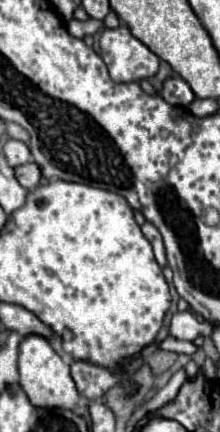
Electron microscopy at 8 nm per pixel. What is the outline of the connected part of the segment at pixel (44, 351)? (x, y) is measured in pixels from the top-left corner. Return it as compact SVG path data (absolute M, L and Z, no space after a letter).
M32 334L20 342L18 372L20 372L20 386L34 406L38 406L38 408L62 408L62 410L76 408L80 394L74 386L72 376L70 376L70 366L62 362L62 358L54 352L54 348L50 346L50 342L46 338Z

